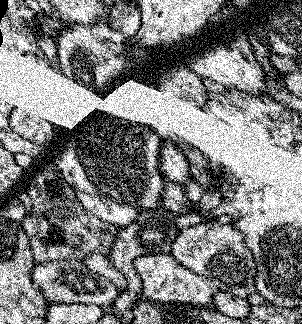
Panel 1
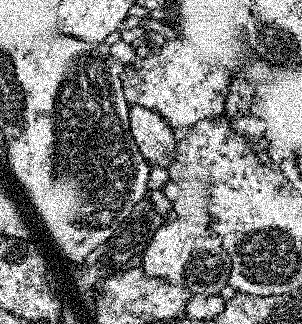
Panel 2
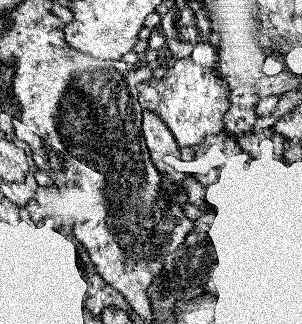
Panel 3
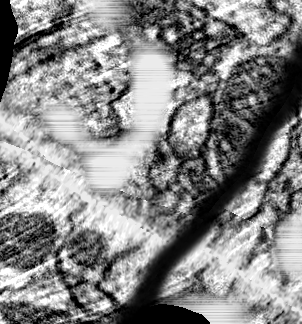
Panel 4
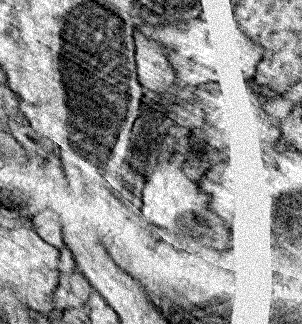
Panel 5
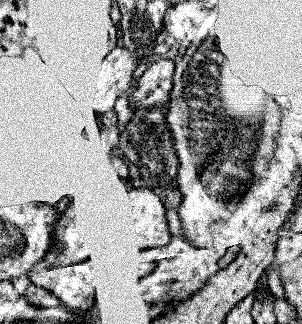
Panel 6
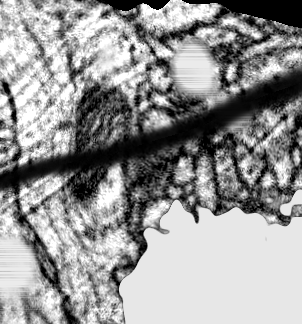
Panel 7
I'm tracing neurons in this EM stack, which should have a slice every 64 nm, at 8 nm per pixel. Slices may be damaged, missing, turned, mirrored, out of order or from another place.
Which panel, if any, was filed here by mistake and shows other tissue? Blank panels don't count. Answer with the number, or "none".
none

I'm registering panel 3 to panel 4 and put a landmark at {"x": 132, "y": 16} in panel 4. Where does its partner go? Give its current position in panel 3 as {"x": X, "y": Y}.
{"x": 207, "y": 4}

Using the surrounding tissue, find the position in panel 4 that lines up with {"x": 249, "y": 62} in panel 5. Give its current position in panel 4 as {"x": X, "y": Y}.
{"x": 125, "y": 113}

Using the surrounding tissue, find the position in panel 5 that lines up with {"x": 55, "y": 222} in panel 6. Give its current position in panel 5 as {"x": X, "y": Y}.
{"x": 200, "y": 189}

